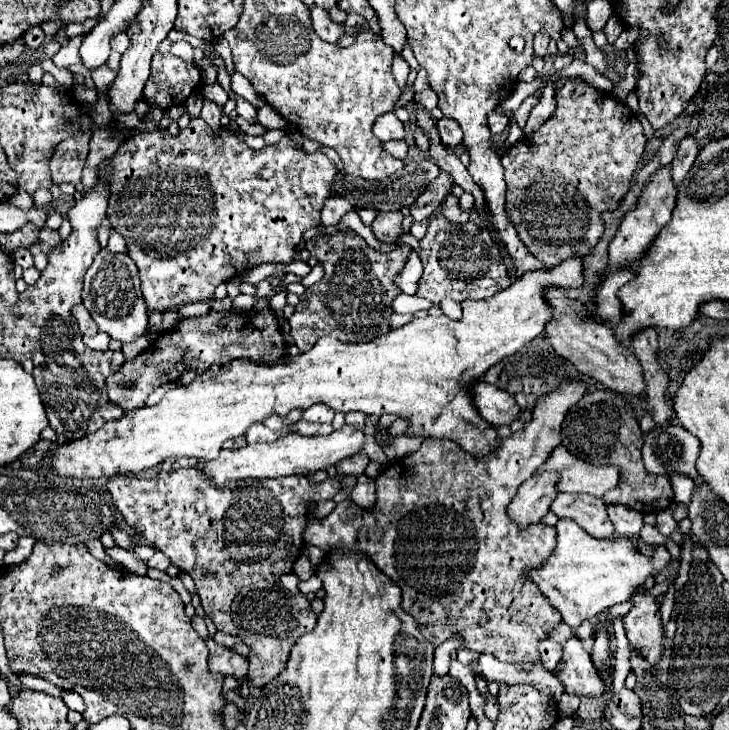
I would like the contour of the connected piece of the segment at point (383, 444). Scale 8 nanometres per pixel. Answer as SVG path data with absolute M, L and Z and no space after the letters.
M374 420L374 440L376 440L376 444L378 444L380 448L388 448L388 446L392 444L394 436L390 434L388 426L380 426L380 422Z

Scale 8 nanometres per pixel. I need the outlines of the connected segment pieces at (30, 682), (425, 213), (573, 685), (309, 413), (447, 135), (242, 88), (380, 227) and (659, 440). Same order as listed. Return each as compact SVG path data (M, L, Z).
M18 674L18 680L22 686L30 688L30 690L36 690L36 692L44 692L44 694L50 694L50 696L62 696L64 690L60 690L58 686L42 680L42 678L36 678L32 674Z
M442 172L442 176L438 176L438 180L434 180L420 196L418 200L408 208L410 216L414 218L414 222L422 222L424 218L432 216L432 212L436 212L440 208L440 204L444 202L444 198L450 194L452 188L452 180L450 176L446 176L446 172Z
M576 634L562 644L562 658L556 666L556 676L566 686L566 692L576 696L600 696L604 690L604 682Z
M312 404L306 412L304 412L304 420L308 422L332 422L334 420L334 410L328 408L326 404Z
M442 118L436 122L436 128L438 128L438 134L446 146L458 146L462 142L462 130L454 120Z
M232 72L230 74L230 80L232 80L232 90L238 94L238 96L242 96L242 98L246 98L252 106L256 106L256 108L260 108L262 104L264 104L264 100L254 92L254 88L250 88L250 82L240 74L240 72Z
M380 212L370 228L380 242L398 242L402 234L402 212Z
M656 424L650 432L642 432L642 460L648 474L660 474L660 476L674 476L682 474L692 480L698 478L698 472L694 468L694 462L700 454L700 440L694 438L690 432L686 432L680 424Z

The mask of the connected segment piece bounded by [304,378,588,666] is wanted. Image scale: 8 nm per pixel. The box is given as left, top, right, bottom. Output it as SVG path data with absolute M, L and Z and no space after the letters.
M576 378L562 380L554 392L536 400L532 420L524 424L524 430L514 432L508 438L498 438L498 446L482 458L466 452L454 440L428 438L418 452L394 462L376 478L376 504L372 510L364 510L352 500L344 500L336 504L330 516L308 520L304 542L314 544L324 552L330 548L352 548L368 554L374 564L400 586L402 610L418 622L420 632L432 644L442 644L454 632L460 632L470 650L494 654L502 662L528 666L530 660L540 656L538 642L546 638L546 630L562 620L560 612L548 604L538 584L528 578L532 570L552 556L556 548L556 530L544 522L530 526L530 530L518 530L506 516L506 506L516 496L518 486L532 478L546 456L560 444L560 426L568 410L586 392L586 382Z

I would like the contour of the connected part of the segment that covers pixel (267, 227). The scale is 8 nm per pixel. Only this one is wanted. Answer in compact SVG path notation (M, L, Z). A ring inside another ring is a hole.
M196 116L196 118L192 118L192 120L190 120L190 126L188 126L188 128L184 128L184 130L180 130L180 132L178 132L178 134L176 134L176 136L172 136L172 134L170 134L170 132L168 132L168 130L164 130L164 128L156 128L156 130L152 130L152 132L144 132L144 130L136 130L136 132L134 132L134 134L132 134L132 136L130 136L130 138L126 138L126 142L122 142L122 146L120 146L120 148L118 148L118 150L116 150L116 154L114 154L114 156L110 156L110 158L104 158L104 160L102 160L102 162L100 162L100 166L98 166L98 176L102 176L102 180L104 180L104 182L106 182L106 186L108 186L108 190L110 190L110 196L108 196L108 210L106 210L106 216L108 216L108 220L110 220L110 224L112 224L112 228L114 228L114 230L116 230L116 232L120 232L120 234L122 234L122 236L124 236L124 238L126 238L126 254L128 254L128 256L130 256L130 258L132 258L132 260L134 260L134 262L136 262L136 266L138 266L138 276L140 276L140 282L142 282L142 296L144 296L144 302L146 302L146 308L148 308L148 310L170 310L170 308L176 308L176 306L184 306L184 304L190 304L190 302L200 302L200 300L204 300L204 302L210 302L210 300L212 300L212 296L214 296L214 290L216 290L216 286L218 286L218 284L222 284L222 282L228 282L228 280L232 280L232 278L236 278L236 276L240 276L240 274L244 274L244 272L248 272L248 270L252 270L252 268L256 268L256 266L260 266L260 264L264 264L264 262L280 262L280 264L288 264L288 262L292 262L292 260L294 260L294 256L296 256L296 252L298 252L298 244L300 244L300 242L302 242L302 236L304 236L304 232L306 232L306 230L310 230L310 228L320 228L320 224L322 224L322 220L320 220L320 212L322 212L322 206L324 206L324 202L326 202L326 200L328 200L328 198L330 198L330 194L332 194L332 182L334 182L334 176L336 176L336 172L338 172L338 168L336 168L336 164L334 164L334 162L332 162L332 160L330 160L330 158L328 158L328 156L326 156L326 154L324 154L324 152L320 152L320 150L316 150L316 152L312 152L312 154L308 154L308 152L306 152L306 150L304 150L304 148L300 148L300 146L298 146L298 144L296 144L296 142L294 142L294 140L292 140L292 138L290 138L290 136L284 136L284 138L282 138L282 140L280 140L280 144L276 144L276 146L266 146L266 148L262 148L262 150L252 150L252 148L248 148L248 146L246 146L246 144L244 144L244 142L242 142L242 140L240 140L240 138L238 138L238 136L236 136L236 134L234 134L234 130L232 130L232 128L224 128L224 126L220 126L220 130L218 130L218 132L214 132L214 130L212 130L212 128L210 128L210 126L208 126L208 124L206 124L206 122L204 122L204 120L202 120L202 118L200 118L200 116ZM108 162L110 162L110 164L112 164L112 172L110 172L110 174L104 174L104 176L102 176L102 174L100 174L100 172L102 172L102 168L104 168L104 166L106 166L106 164L108 164Z

